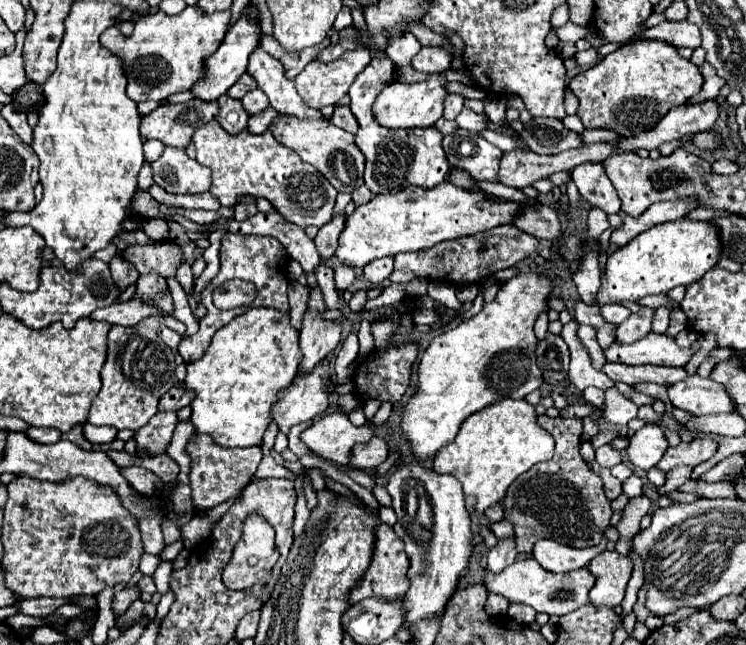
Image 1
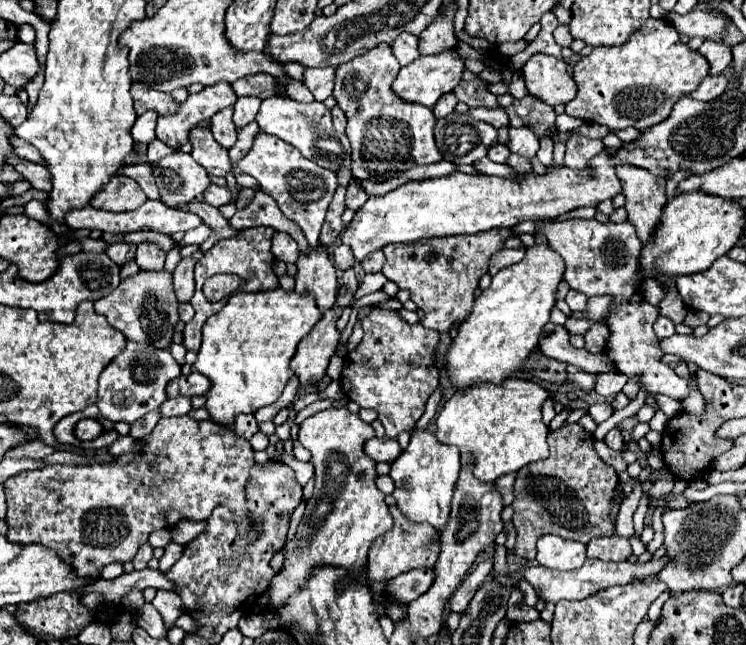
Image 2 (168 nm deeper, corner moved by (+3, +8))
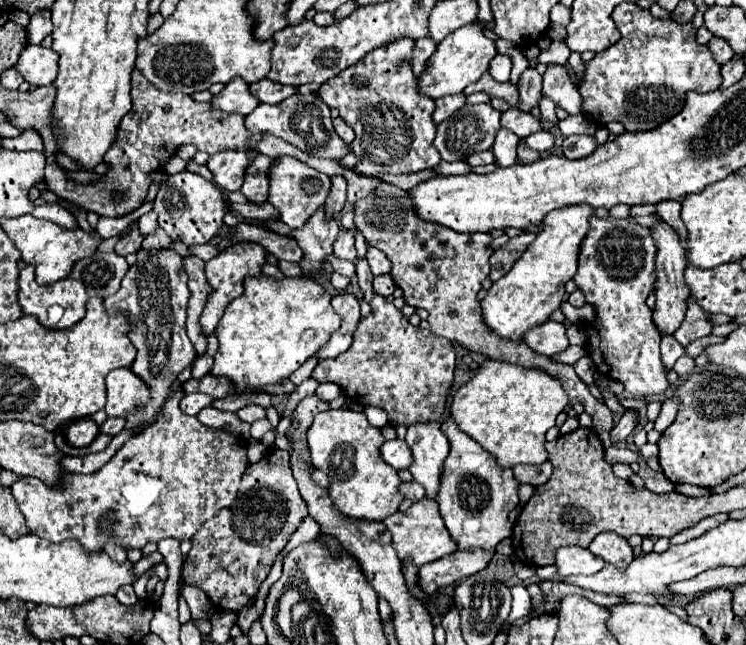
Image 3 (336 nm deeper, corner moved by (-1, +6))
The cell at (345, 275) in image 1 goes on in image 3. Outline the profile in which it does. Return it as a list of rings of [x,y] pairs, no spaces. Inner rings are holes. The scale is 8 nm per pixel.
[[[341,229],[335,243],[333,243],[333,253],[341,259],[347,259],[347,261],[355,261],[357,257],[357,251],[355,251],[355,235],[353,231],[349,229]]]

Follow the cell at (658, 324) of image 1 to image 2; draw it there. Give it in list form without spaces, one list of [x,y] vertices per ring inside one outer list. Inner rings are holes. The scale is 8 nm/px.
[[[659,315],[657,321],[655,321],[655,333],[657,333],[659,339],[661,339],[661,337],[667,337],[667,335],[673,335],[673,333],[675,333],[673,321],[667,319],[667,317],[663,317],[663,315]]]

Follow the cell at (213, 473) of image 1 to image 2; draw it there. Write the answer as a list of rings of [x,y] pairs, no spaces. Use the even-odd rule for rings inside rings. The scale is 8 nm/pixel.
[[[189,415],[163,417],[145,437],[145,447],[141,451],[121,455],[113,465],[51,465],[21,471],[7,479],[7,539],[17,545],[39,543],[53,549],[79,577],[95,577],[109,563],[131,561],[137,555],[137,549],[147,543],[151,531],[175,527],[181,519],[207,519],[217,505],[231,507],[239,535],[250,542],[257,541],[261,531],[249,513],[245,497],[249,469],[255,465],[253,455],[255,451],[247,439],[209,419],[195,421]]]

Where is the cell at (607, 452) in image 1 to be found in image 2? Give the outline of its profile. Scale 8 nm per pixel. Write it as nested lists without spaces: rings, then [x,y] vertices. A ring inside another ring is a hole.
[[[611,429],[611,431],[605,435],[603,441],[605,441],[607,447],[613,449],[613,451],[619,451],[619,453],[625,451],[625,441],[623,441],[623,435],[621,435],[619,429]]]

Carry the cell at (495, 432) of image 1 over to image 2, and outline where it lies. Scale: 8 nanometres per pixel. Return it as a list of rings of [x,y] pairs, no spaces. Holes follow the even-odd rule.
[[[507,379],[507,383],[493,385],[493,383],[483,383],[483,387],[471,387],[467,395],[453,395],[443,411],[437,417],[437,441],[443,445],[455,445],[461,451],[461,465],[471,465],[473,463],[473,475],[479,481],[493,483],[501,475],[515,473],[523,465],[531,461],[541,461],[547,459],[549,455],[549,445],[547,445],[547,433],[549,427],[541,421],[541,405],[549,397],[549,393],[533,383],[531,379]]]

